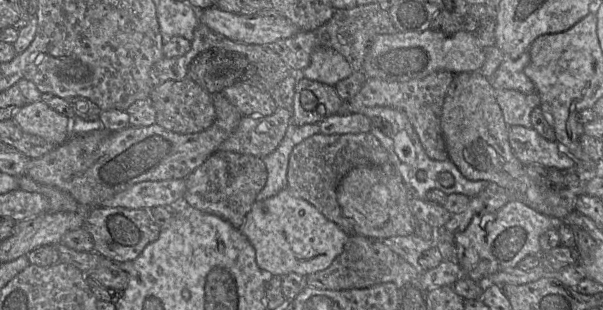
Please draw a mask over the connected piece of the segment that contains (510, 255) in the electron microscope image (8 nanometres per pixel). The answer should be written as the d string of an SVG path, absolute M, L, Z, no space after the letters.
M512 200L496 211L486 208L474 215L465 230L455 235L455 260L463 275L479 283L495 272L516 267L528 255L540 255L540 236L557 228L559 221L539 213L519 200Z

